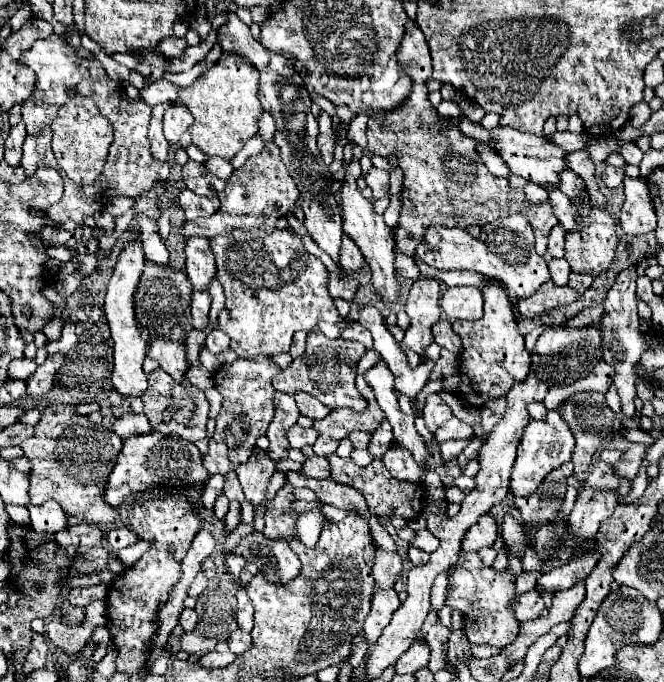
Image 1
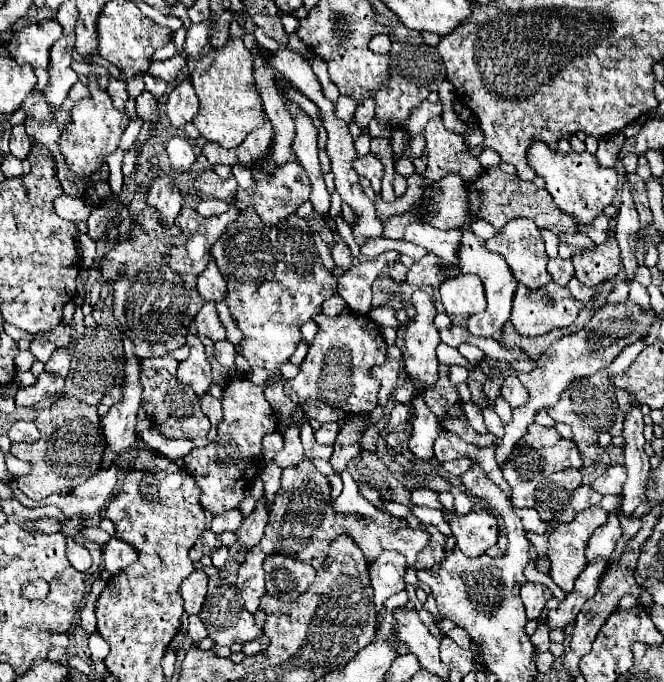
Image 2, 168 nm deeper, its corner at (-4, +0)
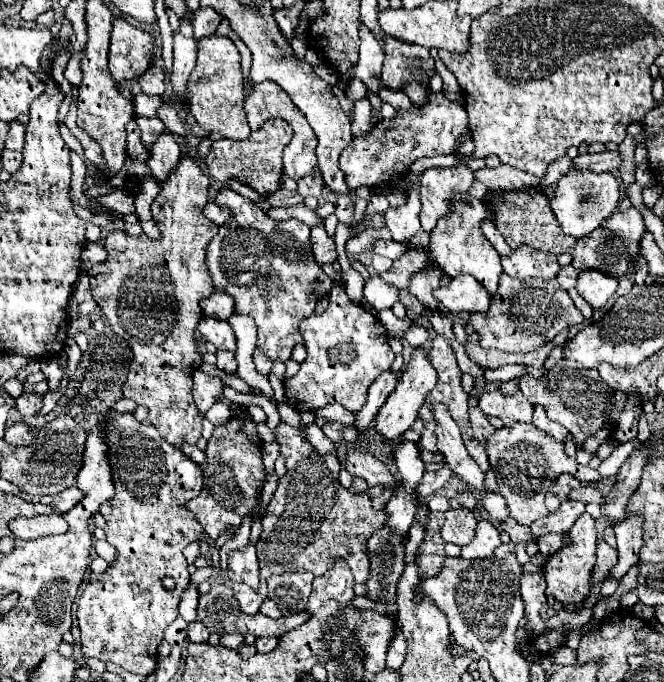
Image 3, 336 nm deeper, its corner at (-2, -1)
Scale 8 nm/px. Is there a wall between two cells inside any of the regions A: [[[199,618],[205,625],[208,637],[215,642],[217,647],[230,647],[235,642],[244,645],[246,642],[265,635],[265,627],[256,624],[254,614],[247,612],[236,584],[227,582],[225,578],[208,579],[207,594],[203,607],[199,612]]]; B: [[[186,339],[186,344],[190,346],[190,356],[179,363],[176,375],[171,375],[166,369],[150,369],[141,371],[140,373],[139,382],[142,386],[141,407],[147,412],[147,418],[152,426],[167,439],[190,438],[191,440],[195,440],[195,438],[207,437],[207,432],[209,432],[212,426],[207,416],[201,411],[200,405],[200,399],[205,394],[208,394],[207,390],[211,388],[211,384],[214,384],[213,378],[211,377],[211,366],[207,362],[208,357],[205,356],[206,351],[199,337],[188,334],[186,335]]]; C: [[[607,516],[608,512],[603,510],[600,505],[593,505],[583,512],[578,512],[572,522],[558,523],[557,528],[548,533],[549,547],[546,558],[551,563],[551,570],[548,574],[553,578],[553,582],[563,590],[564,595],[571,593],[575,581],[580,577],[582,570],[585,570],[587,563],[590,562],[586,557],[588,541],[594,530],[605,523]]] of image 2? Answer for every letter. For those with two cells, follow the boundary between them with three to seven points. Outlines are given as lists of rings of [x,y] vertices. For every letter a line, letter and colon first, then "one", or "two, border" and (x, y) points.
A: one
B: two, border (176, 375), (180, 382), (187, 384), (200, 398)
C: one

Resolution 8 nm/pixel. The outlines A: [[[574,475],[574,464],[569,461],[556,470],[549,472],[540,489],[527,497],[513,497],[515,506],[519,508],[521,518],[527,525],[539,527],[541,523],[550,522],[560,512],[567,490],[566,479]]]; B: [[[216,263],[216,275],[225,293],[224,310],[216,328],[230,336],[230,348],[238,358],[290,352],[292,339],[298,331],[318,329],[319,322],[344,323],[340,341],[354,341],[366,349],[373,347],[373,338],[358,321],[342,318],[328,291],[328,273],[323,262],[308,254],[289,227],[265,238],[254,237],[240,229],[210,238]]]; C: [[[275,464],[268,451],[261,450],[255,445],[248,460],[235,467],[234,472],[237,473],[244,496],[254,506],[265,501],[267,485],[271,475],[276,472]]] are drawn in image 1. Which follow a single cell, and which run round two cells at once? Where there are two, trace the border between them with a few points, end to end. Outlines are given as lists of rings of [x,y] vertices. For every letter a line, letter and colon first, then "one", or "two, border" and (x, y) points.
A: one
B: one
C: one

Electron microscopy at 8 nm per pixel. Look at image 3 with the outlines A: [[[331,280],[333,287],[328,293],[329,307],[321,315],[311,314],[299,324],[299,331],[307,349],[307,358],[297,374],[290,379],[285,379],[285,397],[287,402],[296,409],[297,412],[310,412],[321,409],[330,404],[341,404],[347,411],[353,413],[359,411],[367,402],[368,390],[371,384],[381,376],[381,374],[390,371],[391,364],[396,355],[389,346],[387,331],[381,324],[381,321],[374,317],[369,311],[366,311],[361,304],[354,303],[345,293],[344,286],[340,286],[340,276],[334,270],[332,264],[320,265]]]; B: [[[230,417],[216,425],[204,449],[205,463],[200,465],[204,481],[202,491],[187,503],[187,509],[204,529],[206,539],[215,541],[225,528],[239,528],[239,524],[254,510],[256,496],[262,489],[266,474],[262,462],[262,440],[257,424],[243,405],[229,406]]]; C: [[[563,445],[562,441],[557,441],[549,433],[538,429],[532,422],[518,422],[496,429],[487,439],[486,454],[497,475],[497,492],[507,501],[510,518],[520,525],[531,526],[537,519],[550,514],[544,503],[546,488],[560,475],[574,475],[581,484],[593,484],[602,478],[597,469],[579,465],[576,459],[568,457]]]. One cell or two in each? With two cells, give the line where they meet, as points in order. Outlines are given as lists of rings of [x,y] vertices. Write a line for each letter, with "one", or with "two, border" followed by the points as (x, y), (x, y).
A: one
B: one
C: one

